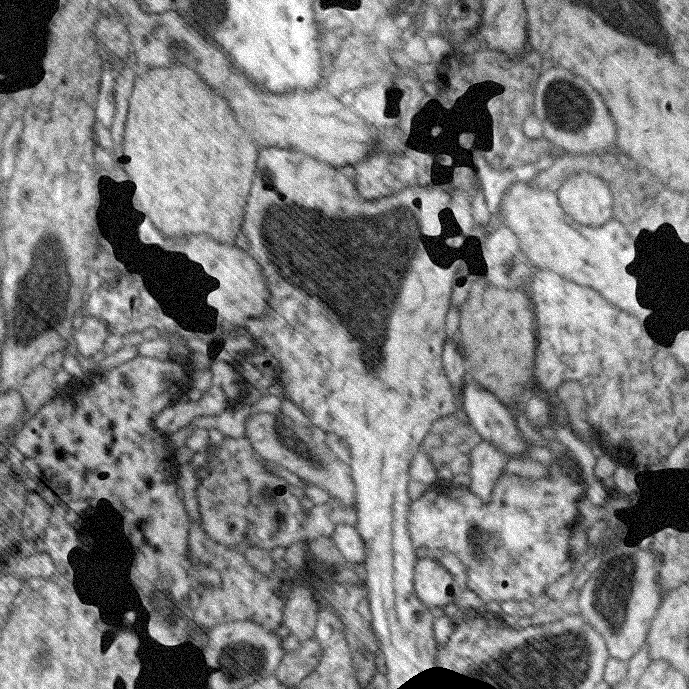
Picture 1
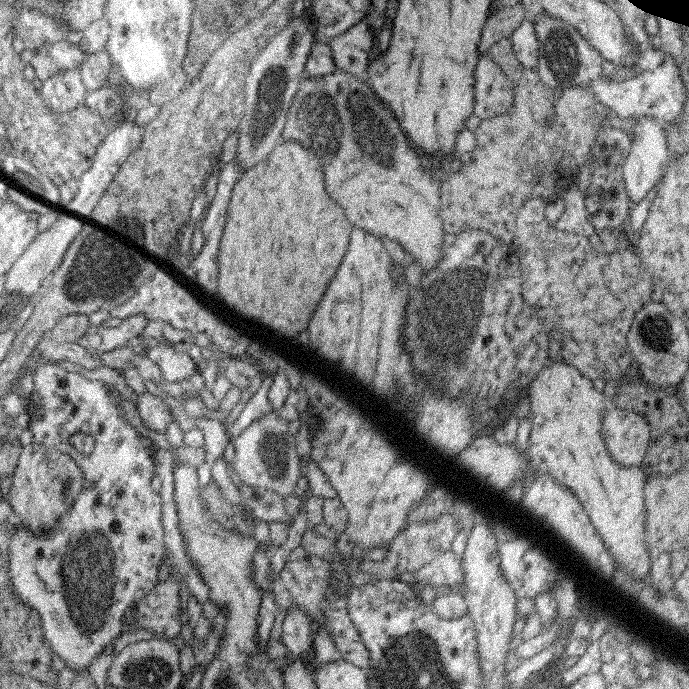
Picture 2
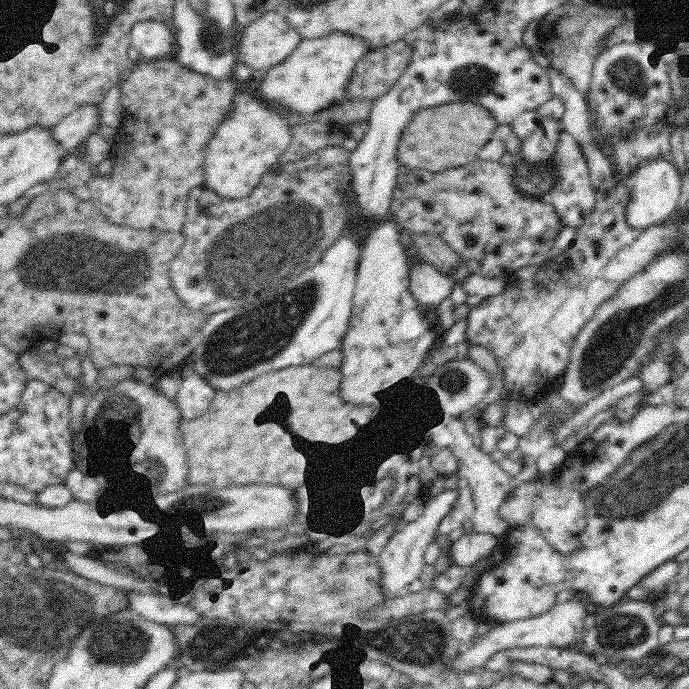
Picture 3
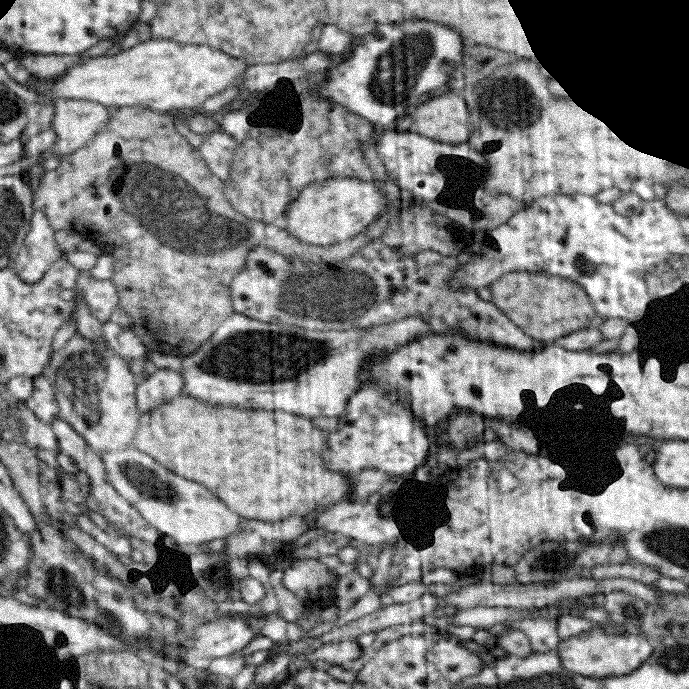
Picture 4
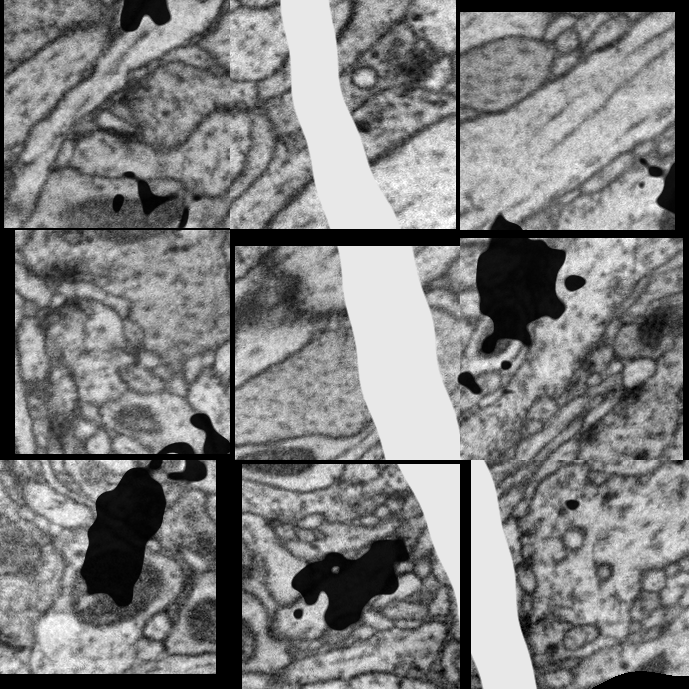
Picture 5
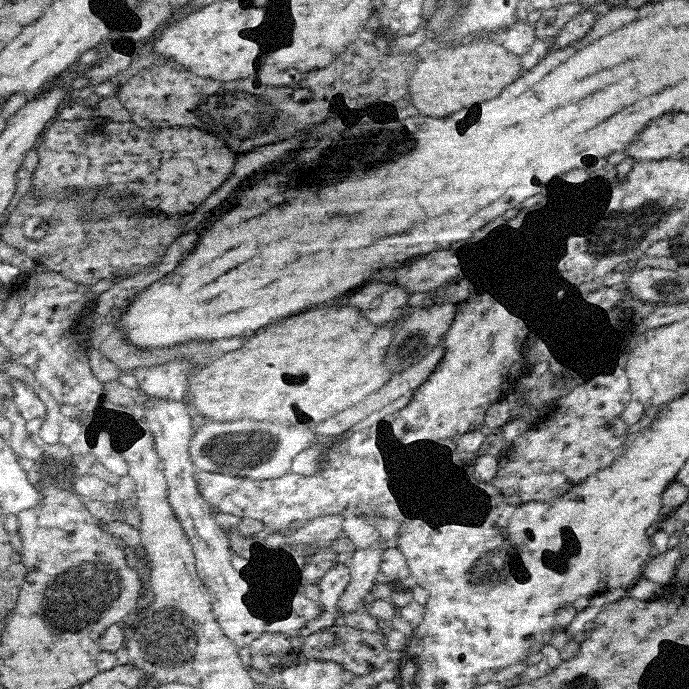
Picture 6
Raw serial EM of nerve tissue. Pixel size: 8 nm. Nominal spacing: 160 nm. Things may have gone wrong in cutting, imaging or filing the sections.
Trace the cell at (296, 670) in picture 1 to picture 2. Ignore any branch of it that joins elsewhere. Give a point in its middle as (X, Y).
(239, 682)

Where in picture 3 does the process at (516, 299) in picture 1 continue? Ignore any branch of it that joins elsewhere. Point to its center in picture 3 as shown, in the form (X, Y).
(447, 136)

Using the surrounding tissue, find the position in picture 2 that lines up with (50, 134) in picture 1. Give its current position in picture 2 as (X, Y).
(169, 141)

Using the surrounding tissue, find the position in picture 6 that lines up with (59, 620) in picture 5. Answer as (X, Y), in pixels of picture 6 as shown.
(29, 624)

